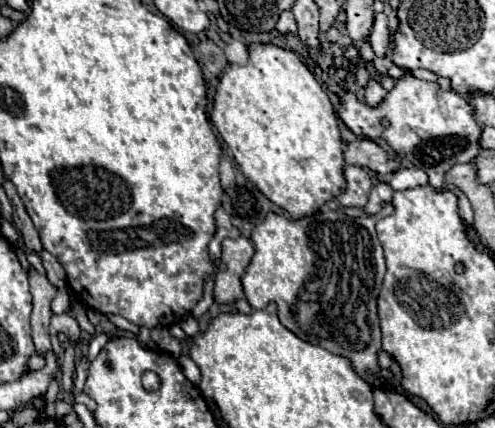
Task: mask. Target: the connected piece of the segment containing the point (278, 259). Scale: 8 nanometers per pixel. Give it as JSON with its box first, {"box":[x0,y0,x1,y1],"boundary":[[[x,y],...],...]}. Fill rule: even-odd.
{"box":[242,206,386,374],"boundary":[[[326,206],[298,220],[288,220],[282,214],[268,212],[266,218],[252,230],[250,240],[254,244],[254,256],[242,274],[244,296],[252,308],[258,310],[266,308],[268,302],[276,302],[278,318],[290,332],[310,344],[326,348],[332,354],[348,358],[358,374],[380,368],[376,362],[376,352],[380,350],[376,298],[382,288],[386,264],[382,256],[382,244],[378,244],[376,238],[374,224],[376,218],[350,218],[344,212],[334,212]]]}

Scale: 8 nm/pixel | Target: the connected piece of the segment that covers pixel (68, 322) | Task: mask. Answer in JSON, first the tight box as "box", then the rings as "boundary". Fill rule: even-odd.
{"box":[50,314,80,340],"boundary":[[[52,314],[52,320],[50,320],[50,334],[56,336],[56,334],[68,334],[70,340],[78,340],[80,338],[80,326],[76,324],[76,320],[68,314]]]}

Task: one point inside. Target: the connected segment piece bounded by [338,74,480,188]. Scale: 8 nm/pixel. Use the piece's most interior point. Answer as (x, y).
(433, 129)

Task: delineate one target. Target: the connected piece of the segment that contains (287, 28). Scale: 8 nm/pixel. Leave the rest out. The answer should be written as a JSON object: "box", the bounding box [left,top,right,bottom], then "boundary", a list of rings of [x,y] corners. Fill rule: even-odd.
{"box":[276,10,296,34],"boundary":[[[286,10],[286,12],[280,14],[276,30],[280,34],[296,34],[296,20],[294,20],[294,14],[290,10]]]}

